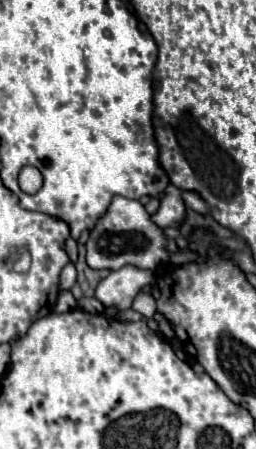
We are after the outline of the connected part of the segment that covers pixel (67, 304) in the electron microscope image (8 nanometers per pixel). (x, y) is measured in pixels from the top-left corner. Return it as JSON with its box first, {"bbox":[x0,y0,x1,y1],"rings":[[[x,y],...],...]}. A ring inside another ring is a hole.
{"bbox":[55,292,75,312],"rings":[[[61,292],[59,300],[57,300],[57,306],[55,306],[55,312],[67,312],[69,308],[75,308],[75,300],[73,300],[73,294],[71,292]]]}

